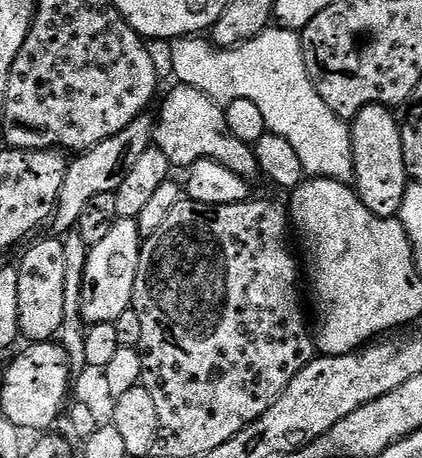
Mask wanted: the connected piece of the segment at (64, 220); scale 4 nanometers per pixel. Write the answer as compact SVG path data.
M145 114L134 118L126 130L118 130L114 138L106 138L106 142L98 142L90 150L79 153L75 158L69 159L66 178L62 182L62 194L58 194L58 202L54 213L54 225L57 233L68 234L75 229L78 218L82 218L82 210L98 194L116 193L118 186L122 186L126 174L138 163L138 157L147 148L154 144L154 120L151 115Z

